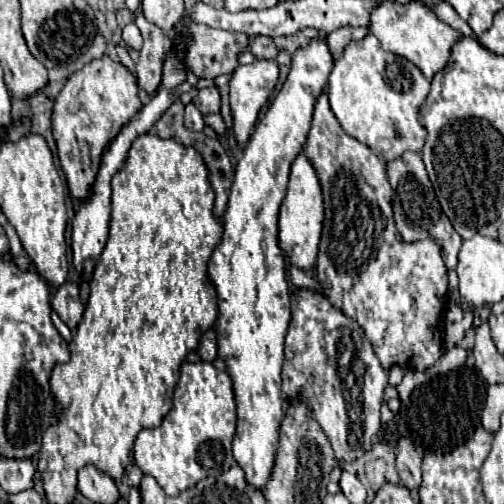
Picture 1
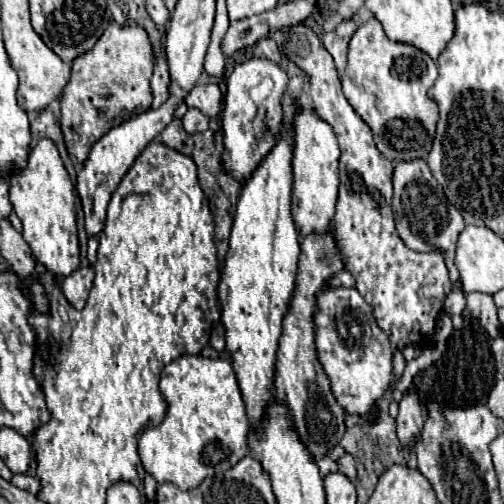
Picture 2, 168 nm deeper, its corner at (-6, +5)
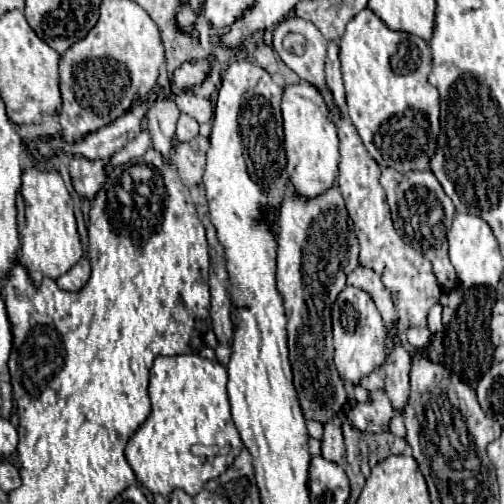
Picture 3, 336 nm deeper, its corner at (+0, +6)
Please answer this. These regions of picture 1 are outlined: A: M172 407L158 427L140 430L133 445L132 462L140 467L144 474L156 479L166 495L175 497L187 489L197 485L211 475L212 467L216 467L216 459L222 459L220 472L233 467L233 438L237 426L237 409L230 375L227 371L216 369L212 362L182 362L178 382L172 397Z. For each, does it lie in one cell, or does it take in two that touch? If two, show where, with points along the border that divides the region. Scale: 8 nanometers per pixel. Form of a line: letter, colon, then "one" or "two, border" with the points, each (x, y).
A: one

